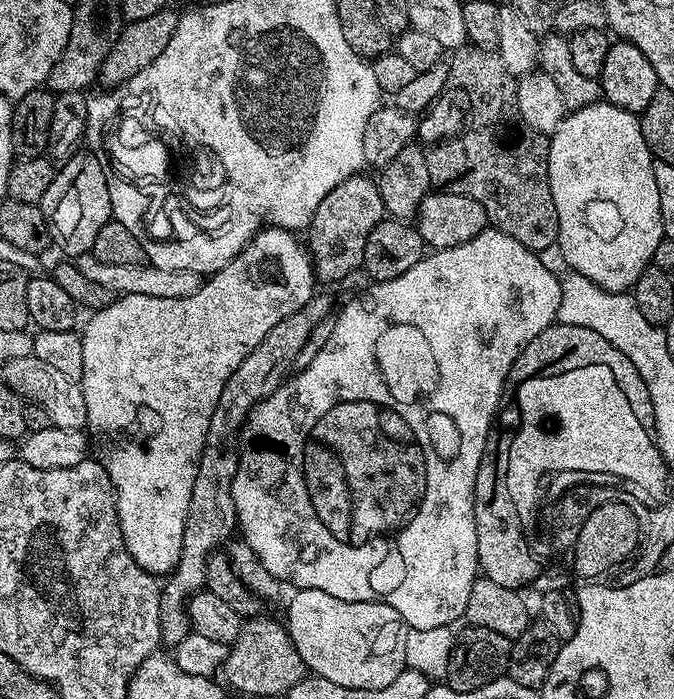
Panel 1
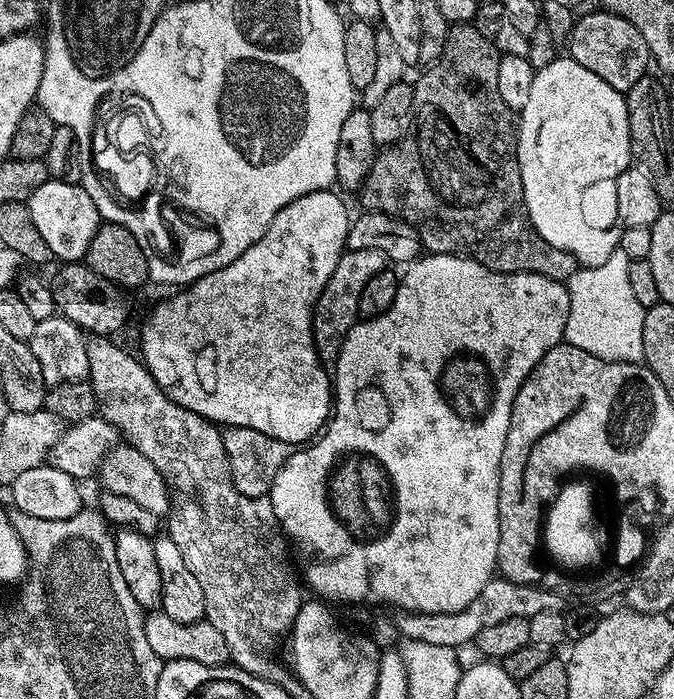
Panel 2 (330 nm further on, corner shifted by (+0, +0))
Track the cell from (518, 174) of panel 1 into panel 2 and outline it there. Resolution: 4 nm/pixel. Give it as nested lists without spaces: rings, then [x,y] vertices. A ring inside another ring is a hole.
[[[475,23],[453,24],[448,29],[446,46],[444,53],[423,69],[417,80],[414,80],[412,93],[414,102],[412,103],[412,126],[407,134],[403,136],[397,144],[389,144],[381,147],[376,154],[374,166],[370,166],[370,174],[366,174],[364,185],[358,189],[358,196],[364,203],[365,209],[373,212],[381,212],[387,216],[393,216],[399,220],[404,220],[420,235],[421,245],[429,253],[450,254],[451,256],[468,256],[472,260],[477,260],[482,266],[486,266],[495,272],[533,272],[542,274],[551,280],[567,282],[576,273],[578,267],[576,259],[566,250],[558,250],[558,246],[550,246],[538,230],[530,222],[530,214],[526,210],[526,198],[524,197],[524,187],[522,186],[522,174],[518,166],[518,154],[516,153],[516,133],[518,131],[518,120],[514,115],[514,110],[502,102],[496,87],[498,86],[498,62],[501,53],[476,29]]]

